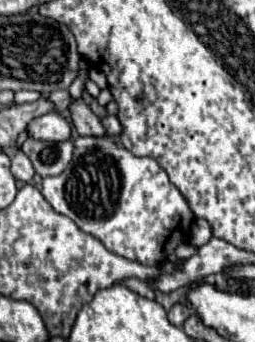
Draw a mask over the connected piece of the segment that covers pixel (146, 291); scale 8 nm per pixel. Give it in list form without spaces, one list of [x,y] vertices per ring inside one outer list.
[[[123,279],[123,281],[119,281],[119,285],[125,285],[127,289],[135,291],[135,293],[139,293],[139,295],[147,297],[147,299],[155,299],[153,289],[151,289],[145,281],[141,281],[141,279]]]

